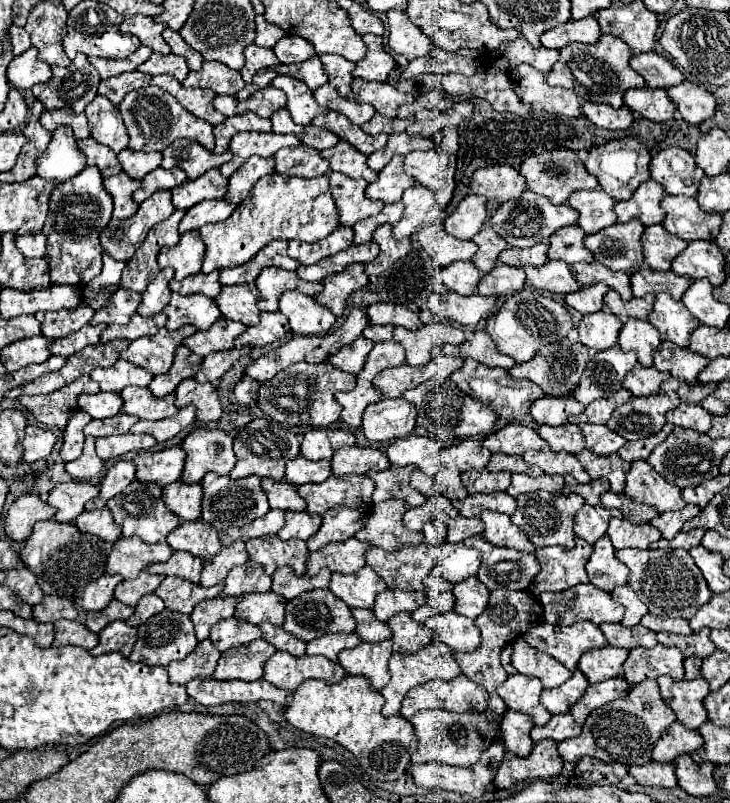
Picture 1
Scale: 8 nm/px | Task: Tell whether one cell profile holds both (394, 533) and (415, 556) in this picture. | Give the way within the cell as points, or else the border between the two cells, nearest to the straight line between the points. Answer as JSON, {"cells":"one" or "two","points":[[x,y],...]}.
{"cells":"two","points":[[370,546],[381,547],[381,549],[385,549],[385,551],[392,551],[399,550],[402,546],[417,546],[426,543]]}

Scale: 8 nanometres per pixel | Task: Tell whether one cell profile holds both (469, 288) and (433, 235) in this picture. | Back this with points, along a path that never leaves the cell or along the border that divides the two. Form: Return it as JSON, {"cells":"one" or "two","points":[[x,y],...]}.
{"cells":"two","points":[[441,268],[448,267],[449,265],[452,265],[454,262],[457,261],[472,261]]}

